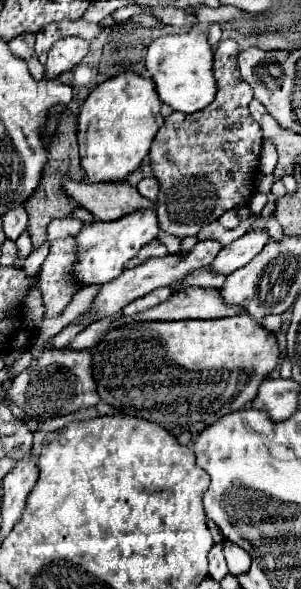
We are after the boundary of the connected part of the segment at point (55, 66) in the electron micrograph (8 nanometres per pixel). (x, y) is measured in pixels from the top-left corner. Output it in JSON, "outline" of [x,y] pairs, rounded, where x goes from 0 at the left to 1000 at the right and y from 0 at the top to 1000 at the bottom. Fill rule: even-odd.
{"outline":[[[252,61],[179,71],[173,81],[159,85],[159,102],[146,109],[153,132],[179,136],[199,126],[239,119],[292,92],[292,85],[299,85],[299,71]]]}

